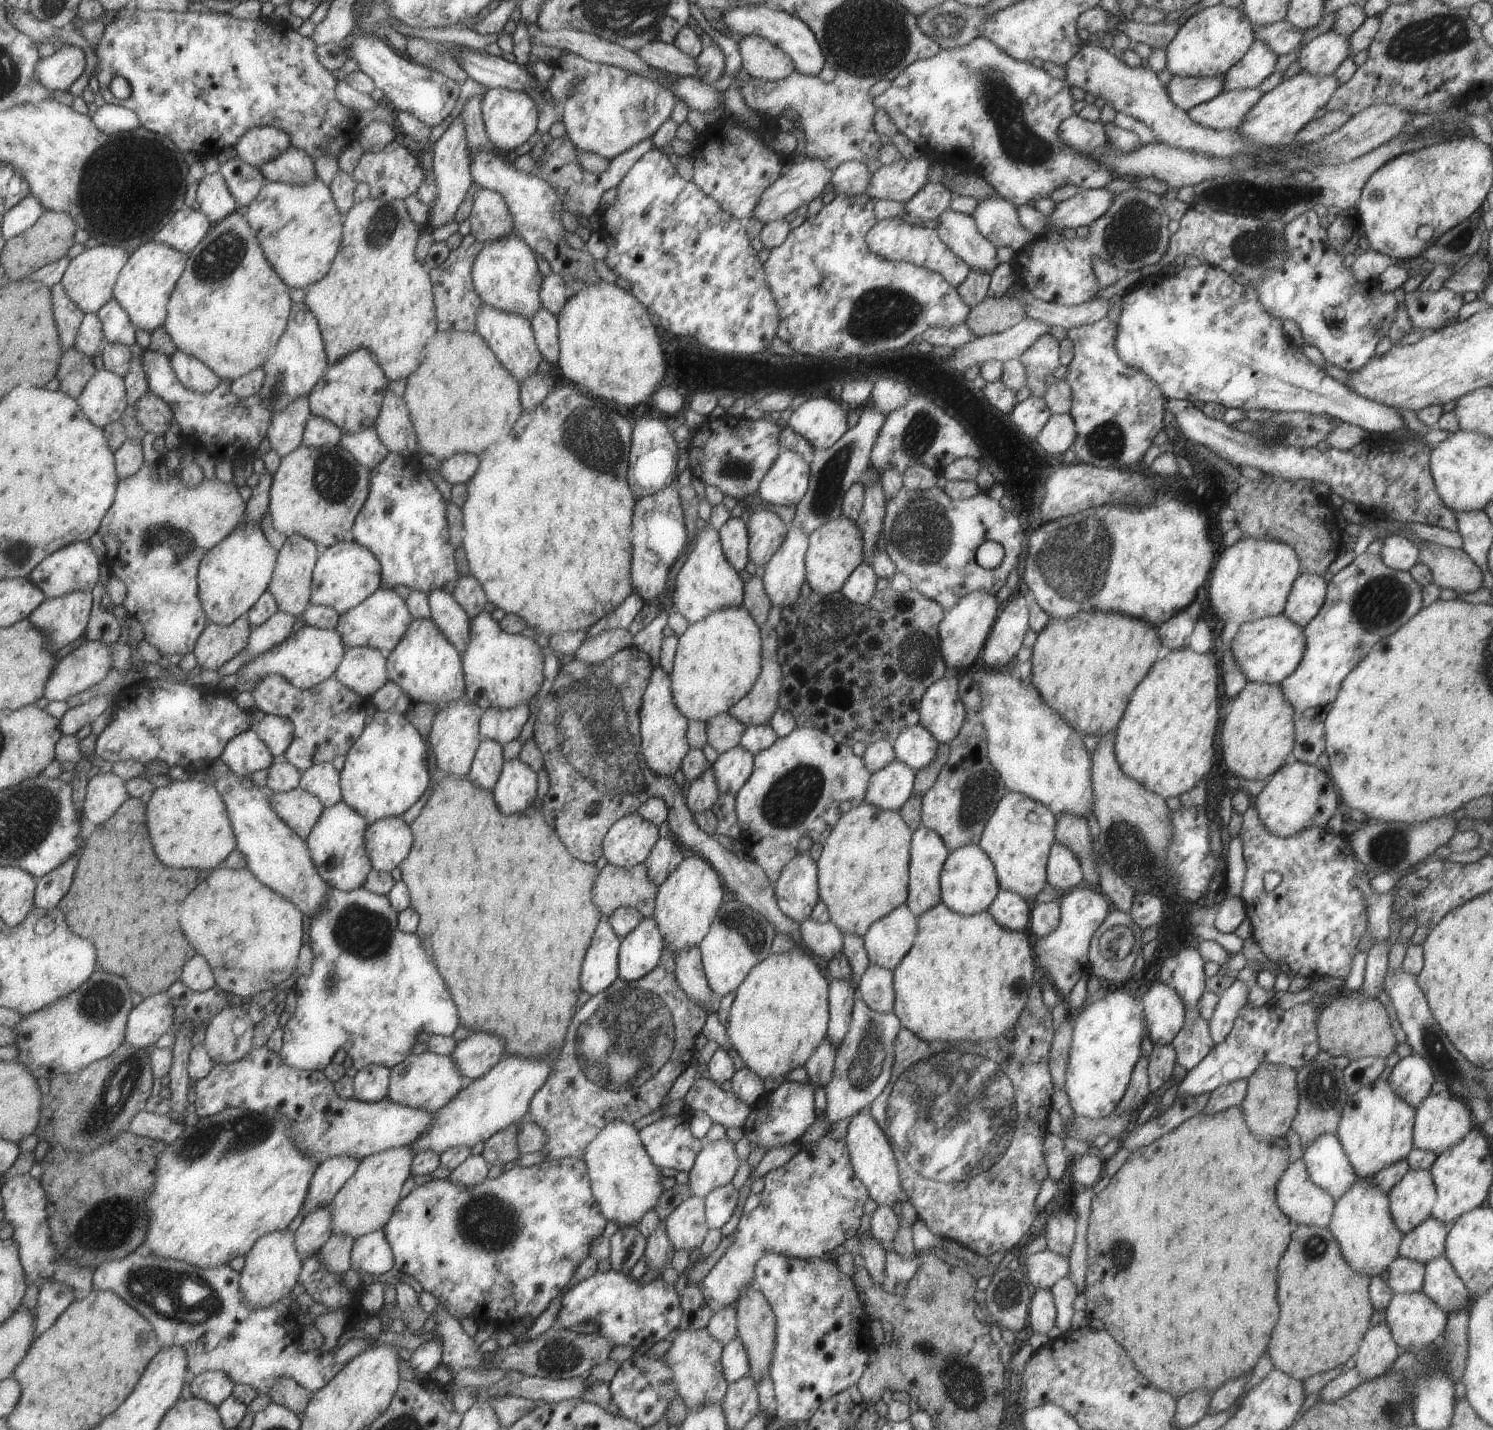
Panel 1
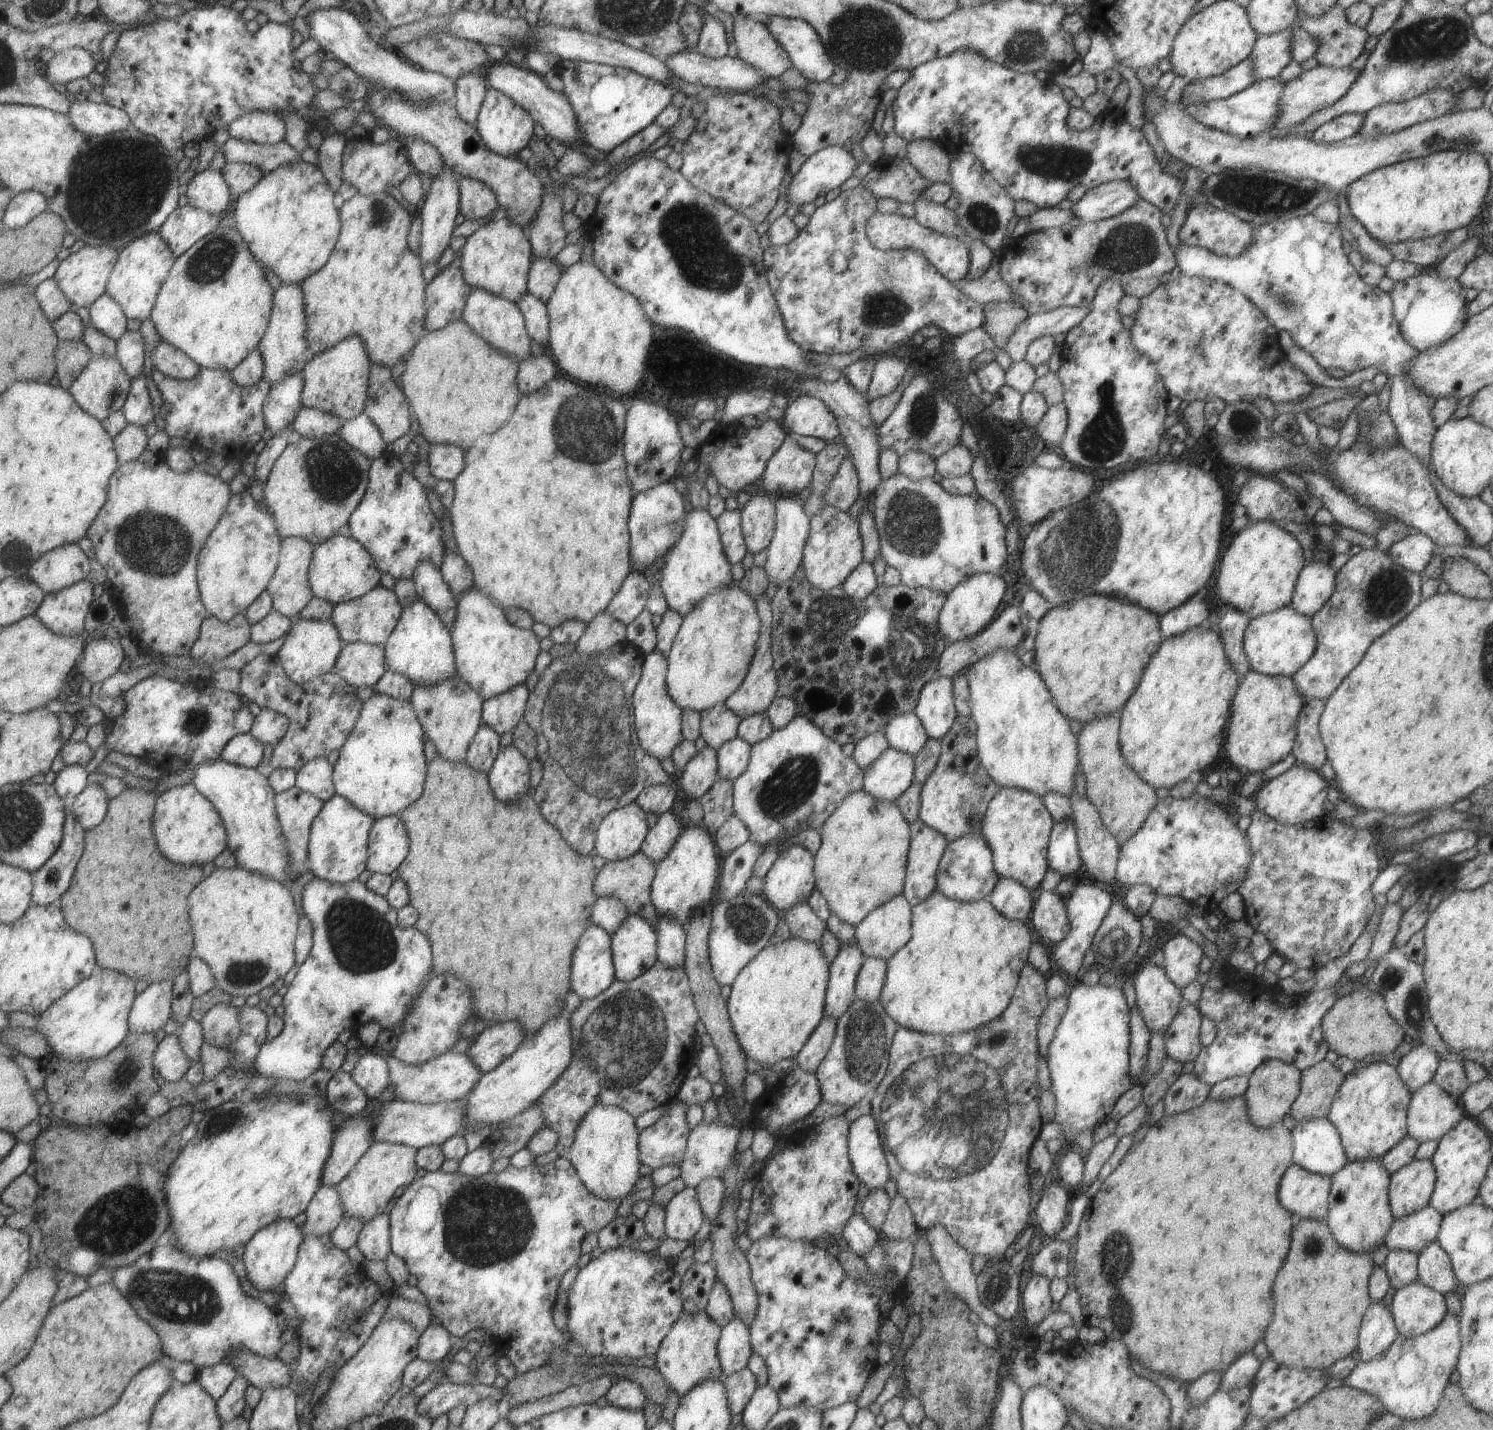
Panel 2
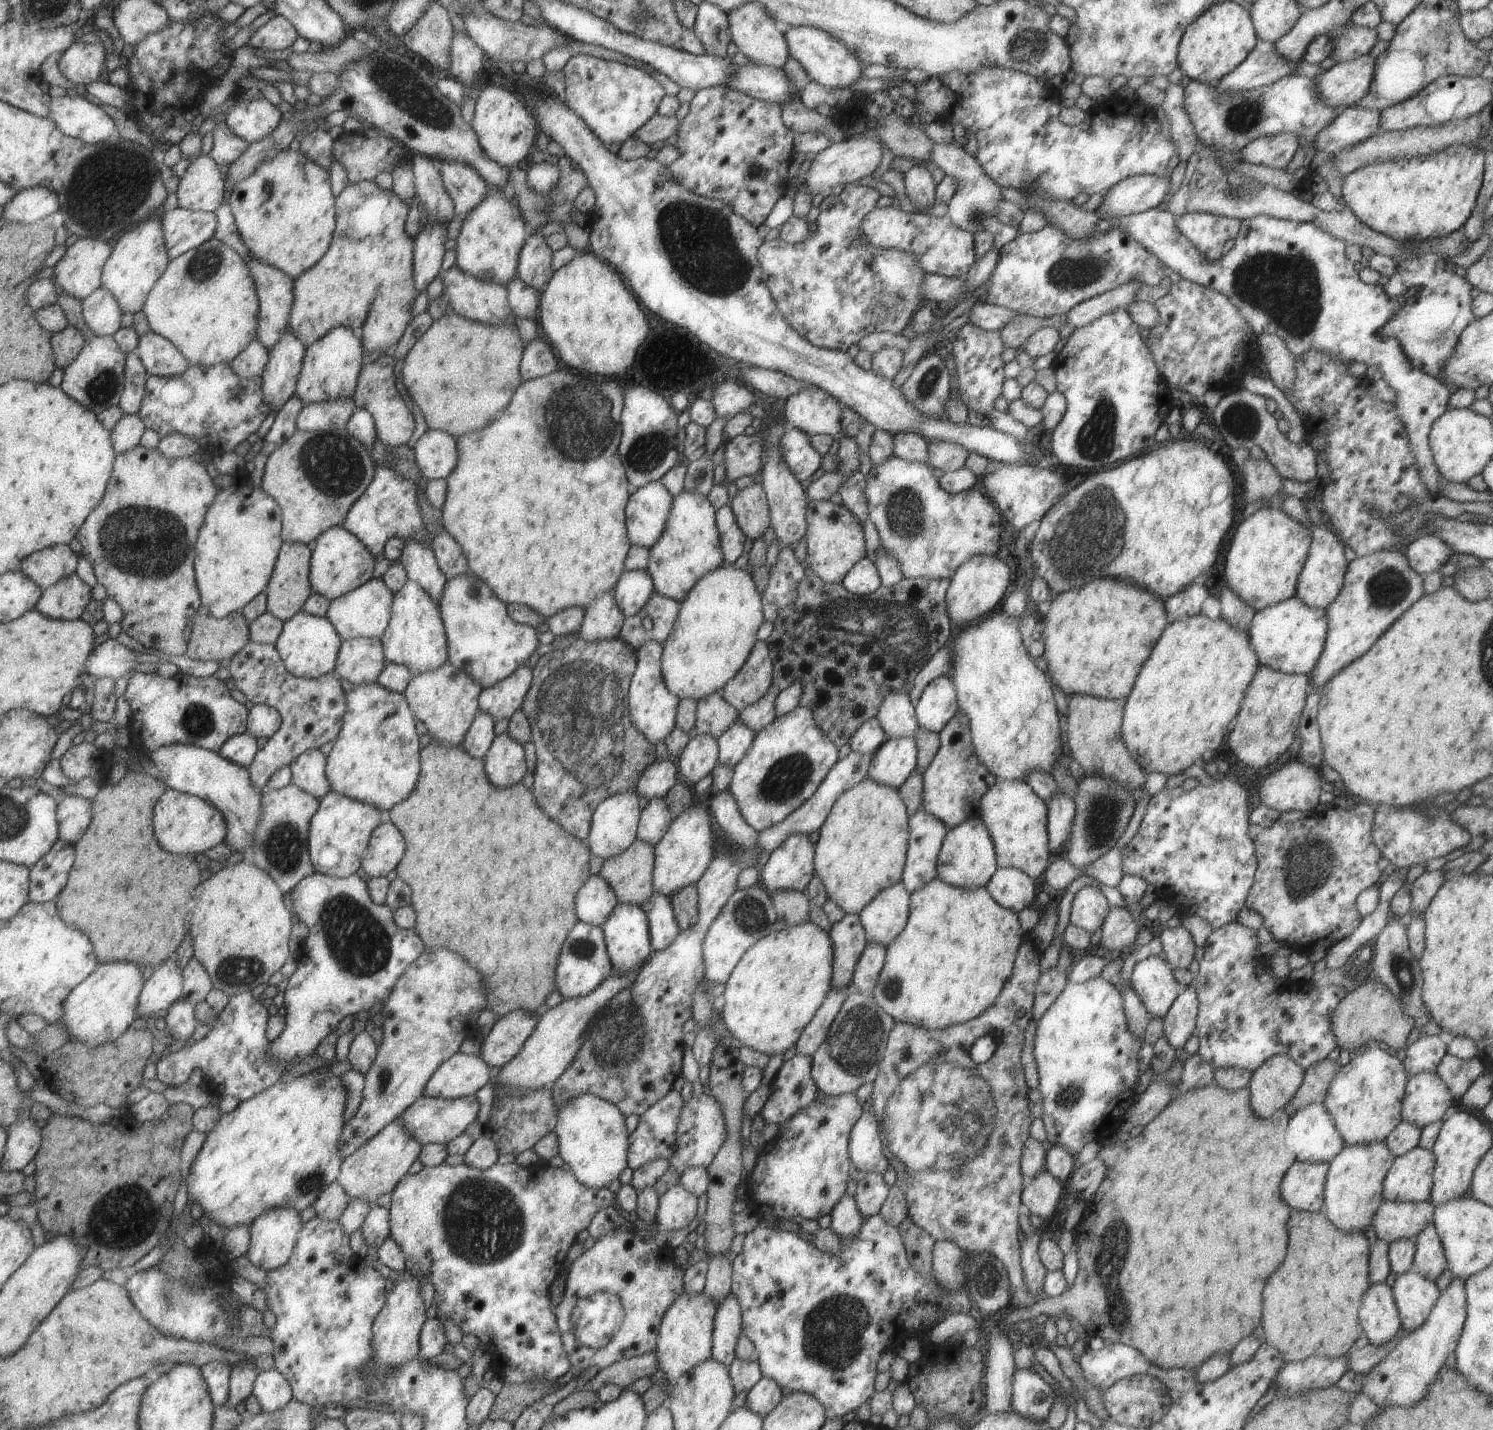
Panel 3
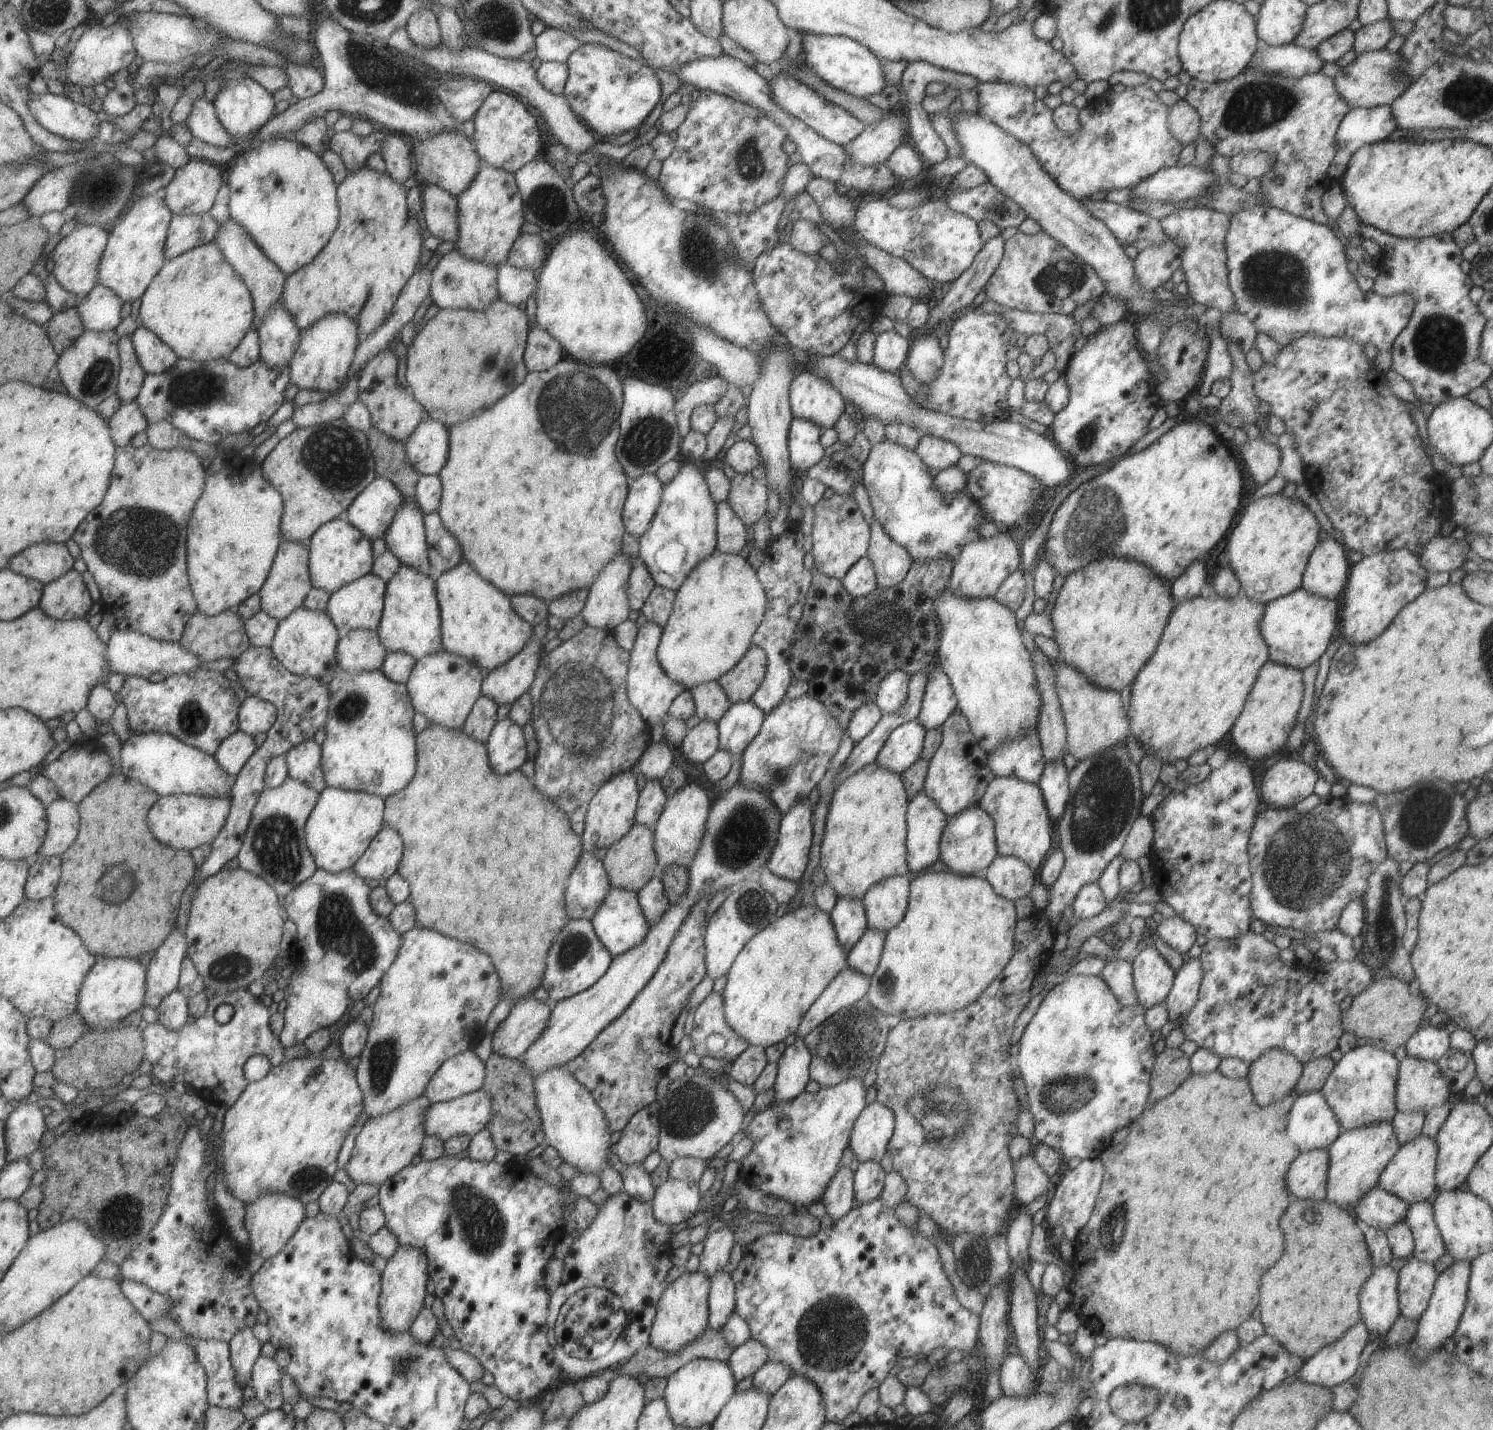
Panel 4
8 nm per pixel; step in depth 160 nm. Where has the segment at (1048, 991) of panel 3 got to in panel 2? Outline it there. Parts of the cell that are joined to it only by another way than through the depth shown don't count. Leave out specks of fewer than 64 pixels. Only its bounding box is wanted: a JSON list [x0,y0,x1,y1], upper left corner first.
[1037,994,1068,1060]

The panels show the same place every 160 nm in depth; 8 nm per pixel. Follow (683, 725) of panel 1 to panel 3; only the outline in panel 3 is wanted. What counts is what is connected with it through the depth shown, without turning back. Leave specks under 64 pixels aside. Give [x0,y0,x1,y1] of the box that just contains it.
[627,638,679,745]

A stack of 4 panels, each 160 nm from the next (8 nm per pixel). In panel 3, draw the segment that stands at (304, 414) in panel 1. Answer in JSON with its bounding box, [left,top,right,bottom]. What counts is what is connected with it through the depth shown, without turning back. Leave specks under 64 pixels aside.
[264,329,305,413]

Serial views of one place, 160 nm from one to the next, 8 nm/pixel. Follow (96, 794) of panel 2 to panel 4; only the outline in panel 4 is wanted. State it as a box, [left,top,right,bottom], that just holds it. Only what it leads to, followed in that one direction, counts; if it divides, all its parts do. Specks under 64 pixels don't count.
[38,797,81,858]

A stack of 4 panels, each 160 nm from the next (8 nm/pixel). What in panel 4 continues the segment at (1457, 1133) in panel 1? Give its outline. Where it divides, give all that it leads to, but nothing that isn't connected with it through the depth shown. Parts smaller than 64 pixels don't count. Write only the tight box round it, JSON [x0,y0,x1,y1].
[1395,1057,1451,1113]

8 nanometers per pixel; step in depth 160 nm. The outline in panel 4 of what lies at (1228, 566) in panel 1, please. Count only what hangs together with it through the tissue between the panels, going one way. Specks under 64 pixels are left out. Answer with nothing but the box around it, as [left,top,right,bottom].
[1227,494,1319,605]

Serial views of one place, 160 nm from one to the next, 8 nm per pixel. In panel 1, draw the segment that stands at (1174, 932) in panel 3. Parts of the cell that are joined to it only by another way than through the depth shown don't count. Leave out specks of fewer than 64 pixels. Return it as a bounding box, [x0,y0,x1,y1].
[1171,948,1207,1005]

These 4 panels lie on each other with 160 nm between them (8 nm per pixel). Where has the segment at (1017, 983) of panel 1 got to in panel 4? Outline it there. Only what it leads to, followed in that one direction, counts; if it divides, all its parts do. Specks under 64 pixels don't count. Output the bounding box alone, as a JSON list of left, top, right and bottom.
[865,871,1015,1021]

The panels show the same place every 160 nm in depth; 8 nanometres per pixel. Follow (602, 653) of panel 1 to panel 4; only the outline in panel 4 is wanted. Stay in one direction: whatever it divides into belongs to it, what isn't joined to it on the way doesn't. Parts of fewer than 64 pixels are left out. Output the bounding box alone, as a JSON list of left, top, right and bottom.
[582,552,632,631]

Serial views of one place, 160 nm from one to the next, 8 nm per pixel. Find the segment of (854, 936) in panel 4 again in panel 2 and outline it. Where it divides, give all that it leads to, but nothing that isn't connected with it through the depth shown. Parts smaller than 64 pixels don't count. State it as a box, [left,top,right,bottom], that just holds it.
[823,940,864,1020]

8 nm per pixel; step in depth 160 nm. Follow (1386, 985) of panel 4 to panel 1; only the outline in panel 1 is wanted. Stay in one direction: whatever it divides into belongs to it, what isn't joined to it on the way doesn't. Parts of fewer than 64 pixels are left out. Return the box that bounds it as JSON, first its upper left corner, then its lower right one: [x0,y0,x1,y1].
[1316,992,1398,1061]

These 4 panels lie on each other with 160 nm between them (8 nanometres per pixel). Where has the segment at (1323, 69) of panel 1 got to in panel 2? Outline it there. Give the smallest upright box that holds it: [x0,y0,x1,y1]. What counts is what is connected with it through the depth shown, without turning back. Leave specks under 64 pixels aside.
[1296,6,1367,68]

